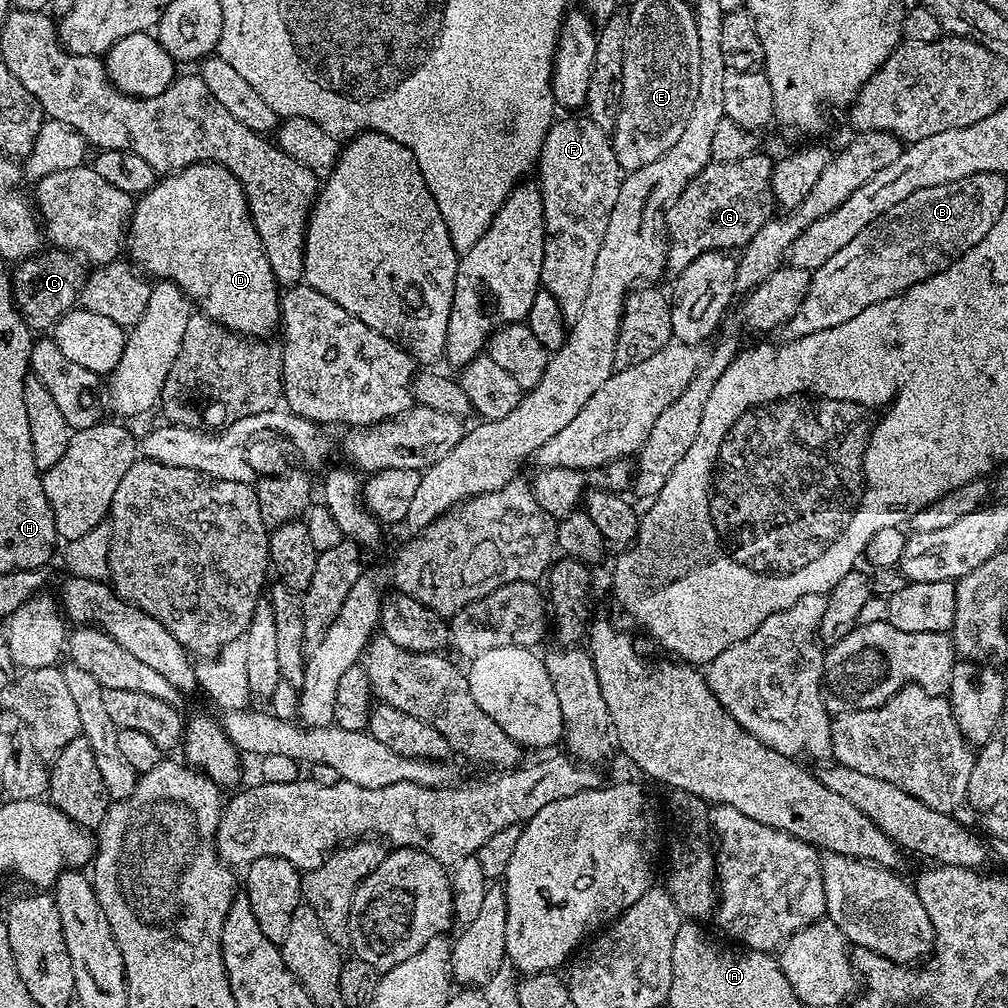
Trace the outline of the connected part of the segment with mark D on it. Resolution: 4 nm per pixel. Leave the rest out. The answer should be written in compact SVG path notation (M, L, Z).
M211 162L192 164L180 172L165 175L151 190L139 197L135 201L132 210L132 219L128 221L126 252L127 255L128 252L132 255L132 258L130 258L131 263L141 273L147 274L156 280L169 280L177 284L203 315L209 316L214 322L218 322L232 332L238 332L241 336L249 338L268 338L271 337L268 335L272 331L277 331L280 328L281 289L274 278L274 270L270 270L270 262L266 262L266 252L262 250L262 240L258 238L258 232L255 226L252 225L252 217L248 214L248 199L246 198L246 194L242 190L238 178L234 178L234 174L230 174L230 170L226 170L221 164L213 164Z

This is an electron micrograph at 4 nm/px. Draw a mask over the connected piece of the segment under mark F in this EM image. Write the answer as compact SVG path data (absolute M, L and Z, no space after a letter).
M564 114L561 120L560 117L553 119L544 135L538 172L539 168L538 187L544 211L544 253L540 282L543 291L554 294L565 321L571 322L578 318L586 302L590 278L594 278L594 262L598 262L598 250L602 250L602 238L606 238L606 226L610 226L610 214L614 210L614 202L618 202L622 169L612 149L611 135L587 114Z

